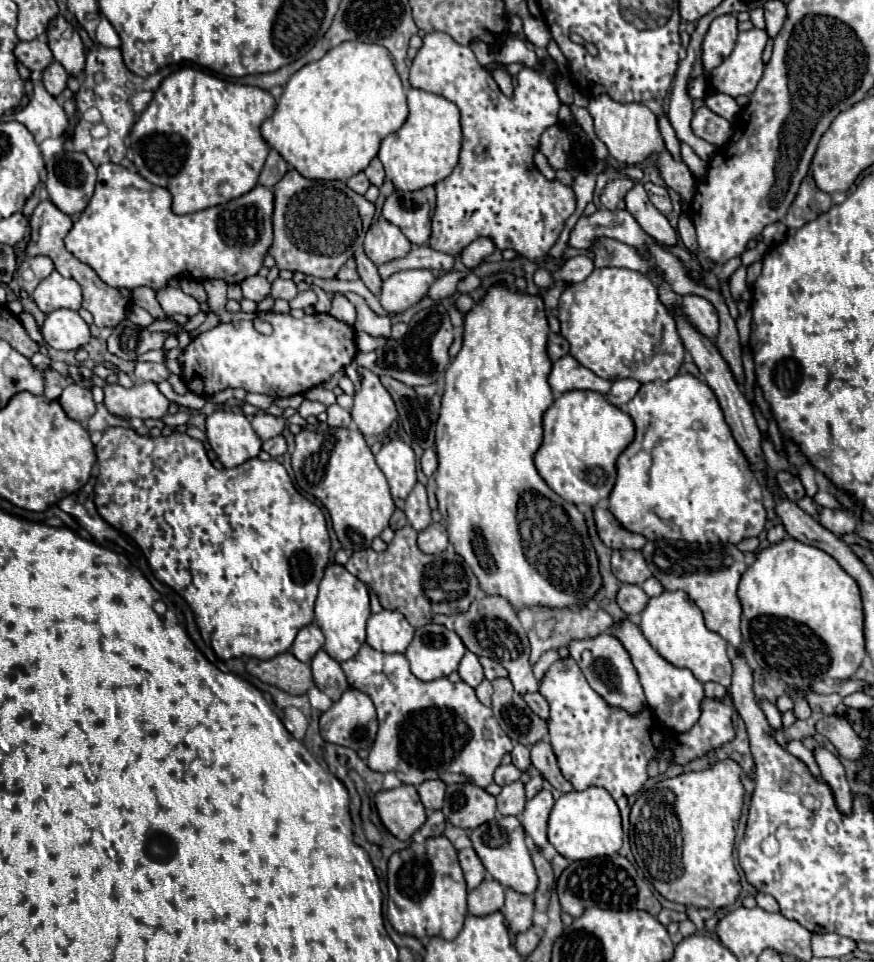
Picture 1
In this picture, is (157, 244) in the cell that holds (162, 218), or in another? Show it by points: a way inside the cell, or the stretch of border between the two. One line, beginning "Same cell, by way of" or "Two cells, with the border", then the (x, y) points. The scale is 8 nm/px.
Same cell, by way of (158, 229)

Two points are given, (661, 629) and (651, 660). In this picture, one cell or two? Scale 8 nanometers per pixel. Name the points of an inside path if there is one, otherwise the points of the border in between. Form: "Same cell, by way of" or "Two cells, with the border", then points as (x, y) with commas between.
Two cells, with the border (637, 622), (642, 634), (646, 636), (648, 642), (652, 644), (662, 658), (665, 658), (670, 664), (678, 668), (687, 668), (690, 671)

